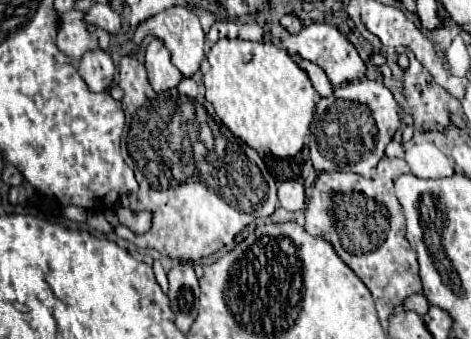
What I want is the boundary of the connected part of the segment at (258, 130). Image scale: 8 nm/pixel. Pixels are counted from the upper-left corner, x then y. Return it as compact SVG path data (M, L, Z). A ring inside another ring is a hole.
M222 38L216 44L212 44L208 52L208 62L210 62L210 70L204 74L206 100L214 106L222 124L226 124L236 138L244 140L250 148L254 148L260 154L270 152L278 158L296 156L302 150L304 138L310 132L310 122L316 110L314 98L318 94L308 74L290 58L290 54L274 46L272 42Z

